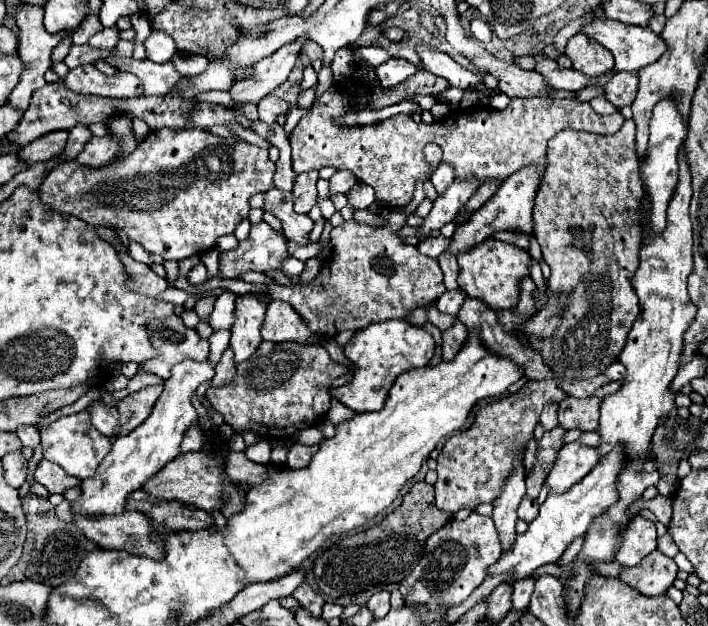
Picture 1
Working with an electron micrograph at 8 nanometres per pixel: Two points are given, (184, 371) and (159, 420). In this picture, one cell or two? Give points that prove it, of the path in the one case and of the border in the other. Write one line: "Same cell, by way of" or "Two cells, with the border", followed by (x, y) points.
Same cell, by way of (176, 387)

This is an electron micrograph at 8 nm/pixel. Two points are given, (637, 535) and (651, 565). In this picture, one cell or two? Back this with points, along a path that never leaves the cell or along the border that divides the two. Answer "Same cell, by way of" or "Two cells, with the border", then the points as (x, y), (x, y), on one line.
Two cells, with the border (623, 566), (638, 566), (641, 563), (641, 560), (645, 558), (645, 556), (648, 556), (651, 552), (653, 552), (653, 550), (657, 549)

